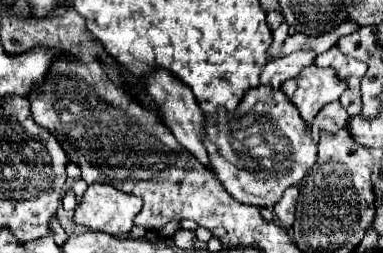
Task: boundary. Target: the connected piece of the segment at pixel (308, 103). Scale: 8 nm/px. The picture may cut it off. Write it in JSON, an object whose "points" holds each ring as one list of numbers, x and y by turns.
{"points":[[315,64,305,66,299,72,299,76,287,80,281,86,281,90,299,108,307,124,311,124,311,120,317,116,321,106,339,100,345,88,347,88,345,82,337,76,333,68,319,68]]}

